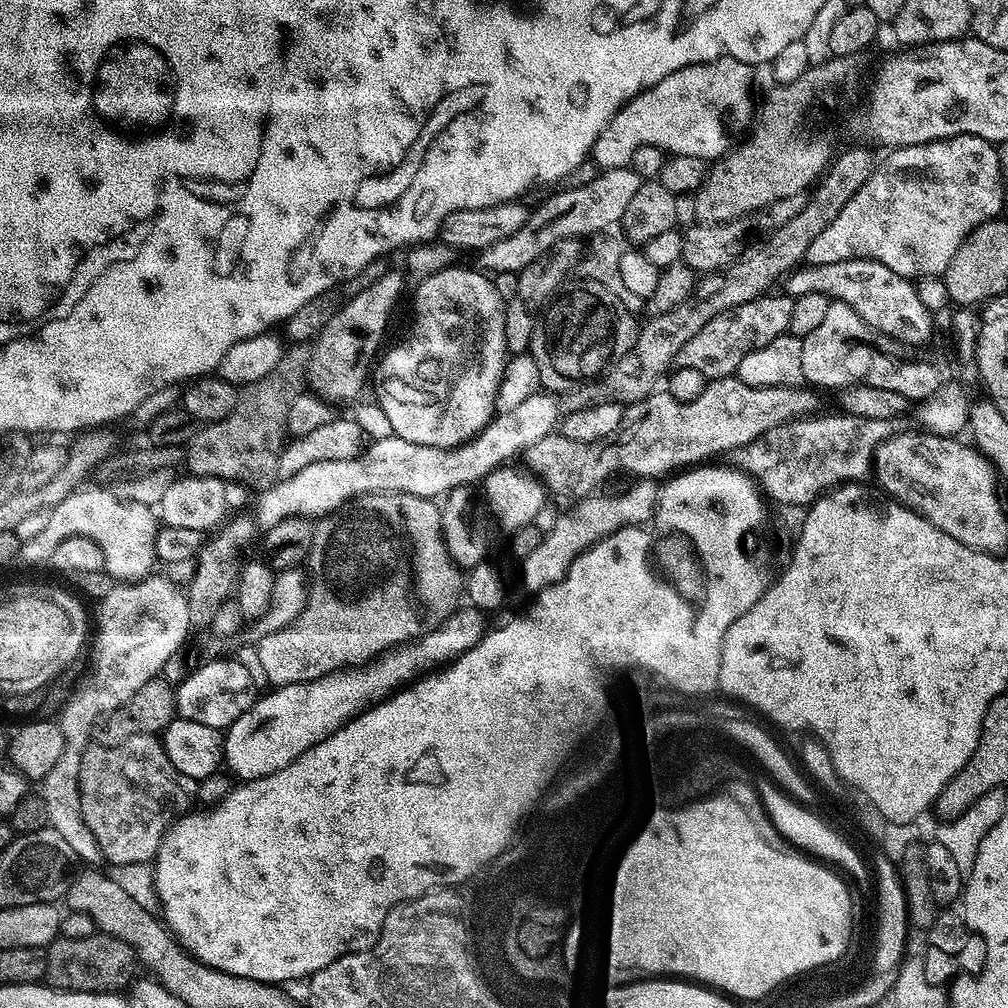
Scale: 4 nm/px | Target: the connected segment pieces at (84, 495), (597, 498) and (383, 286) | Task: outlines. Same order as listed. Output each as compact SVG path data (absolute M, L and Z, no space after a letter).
M81 487L79 490L69 494L66 498L62 498L62 502L58 502L52 511L47 513L46 523L43 529L48 531L48 536L52 536L52 540L62 542L66 538L74 538L81 536L82 538L94 538L94 542L98 542L98 546L102 546L102 554L104 555L104 566L107 575L112 575L116 582L140 581L145 577L153 575L152 567L158 564L156 555L156 536L158 533L158 516L155 511L147 504L129 504L126 500L121 500L115 491L104 488L88 488Z
M648 478L641 479L625 496L600 496L604 494L593 494L579 497L575 501L573 508L568 508L552 524L552 529L548 534L543 535L536 548L529 552L528 556L522 560L524 566L524 584L532 594L541 592L543 588L549 588L551 584L562 582L562 578L567 576L571 566L577 557L583 555L589 548L594 547L599 540L606 539L610 534L614 534L623 528L635 528L644 526L655 517L658 511L658 488L655 488L653 481Z
M385 271L384 276L378 278L378 282L366 286L362 294L347 297L330 318L330 322L322 326L320 335L311 345L306 384L309 389L312 387L316 391L313 393L319 399L329 405L337 406L336 404L354 399L363 390L364 383L367 380L369 383L370 369L381 351L380 343L383 342L384 331L388 328L392 306L399 300L404 280L406 281L405 273L400 272Z

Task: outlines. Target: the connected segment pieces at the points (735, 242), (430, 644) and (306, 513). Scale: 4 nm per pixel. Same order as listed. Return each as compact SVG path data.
M799 192L790 198L782 198L778 202L774 202L768 208L763 208L761 212L752 212L749 216L741 216L739 220L731 220L725 224L702 224L697 222L683 233L683 263L690 265L697 274L716 271L716 273L719 273L745 251L745 249L743 250L744 239L751 232L764 232L763 234L775 232L776 229L786 226L786 222L790 222L790 218L802 214L802 210L808 205L808 202L809 197L804 192Z
M461 606L452 615L446 617L432 632L425 632L424 635L417 636L415 640L407 644L397 644L395 648L381 652L375 660L370 660L363 666L353 666L338 672L331 672L322 678L311 680L308 684L282 684L273 687L268 690L272 692L266 693L265 696L263 693L256 703L250 706L250 710L246 710L246 714L242 714L242 718L235 720L226 729L224 764L233 773L240 772L239 779L244 782L257 780L266 774L274 774L278 770L290 766L290 762L294 762L294 758L298 758L318 742L330 738L330 734L334 734L334 730L341 728L347 720L353 720L355 716L360 715L373 702L388 699L393 692L405 687L421 674L427 673L437 666L447 665L457 656L461 656L466 650L474 647L485 634L484 620L486 620L485 613L471 606Z
M541 390L526 398L526 402L518 402L518 406L501 411L475 439L457 448L418 446L397 435L372 440L354 458L314 462L314 466L298 470L294 478L277 479L255 497L256 520L261 529L267 530L291 516L323 518L337 512L350 500L379 492L409 492L415 496L440 498L453 488L479 485L494 469L515 461L512 459L519 452L520 455L527 453L534 442L542 442L542 438L553 435L561 419L559 402L547 390Z

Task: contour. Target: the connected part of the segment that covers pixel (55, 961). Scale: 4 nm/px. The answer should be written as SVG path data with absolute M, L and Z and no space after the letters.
M103 934L95 935L82 937L76 945L64 940L65 938L57 939L47 945L48 976L51 979L64 980L67 978L68 972L72 972L72 980L76 983L73 985L79 991L123 993L138 976L136 952L130 946L126 946L126 942L122 942L122 938Z

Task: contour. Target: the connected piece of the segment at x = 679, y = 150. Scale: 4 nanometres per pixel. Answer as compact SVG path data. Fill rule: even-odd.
M729 56L674 70L674 74L620 107L602 134L598 134L590 158L602 170L626 168L642 146L658 146L674 156L719 160L732 151L754 124L752 72L753 65Z

